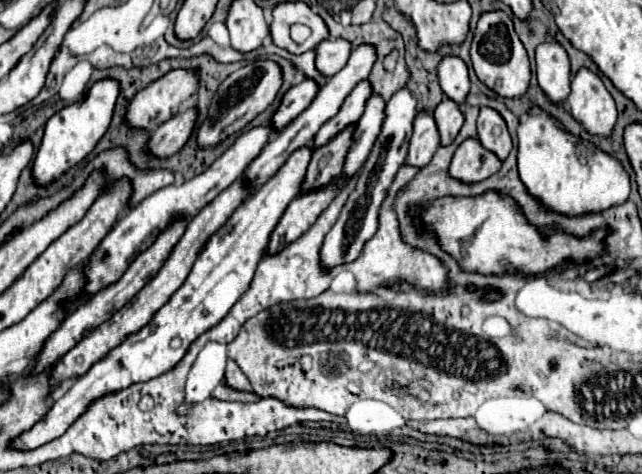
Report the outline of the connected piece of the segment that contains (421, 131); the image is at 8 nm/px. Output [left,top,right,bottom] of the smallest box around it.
[406,110,440,168]

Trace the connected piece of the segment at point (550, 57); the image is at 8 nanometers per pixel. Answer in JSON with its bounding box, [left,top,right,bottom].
[536,42,570,102]

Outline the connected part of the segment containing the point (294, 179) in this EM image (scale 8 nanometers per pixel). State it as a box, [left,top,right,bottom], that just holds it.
[12,144,314,450]

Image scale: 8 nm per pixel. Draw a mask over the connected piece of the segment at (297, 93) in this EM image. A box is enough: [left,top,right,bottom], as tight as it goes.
[270,78,318,130]

